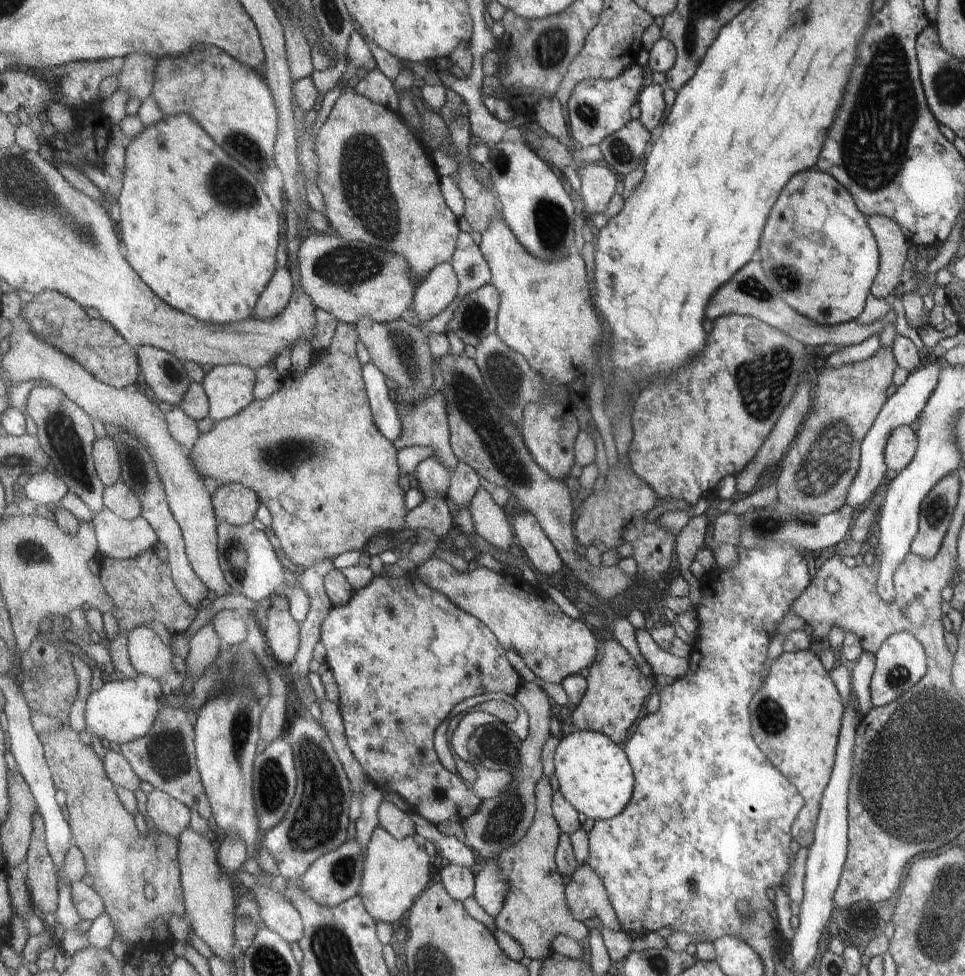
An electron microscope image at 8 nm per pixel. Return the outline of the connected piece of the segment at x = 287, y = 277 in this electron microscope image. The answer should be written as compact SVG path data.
M278 267L256 306L255 317L267 320L281 314L295 290L294 278L288 268Z

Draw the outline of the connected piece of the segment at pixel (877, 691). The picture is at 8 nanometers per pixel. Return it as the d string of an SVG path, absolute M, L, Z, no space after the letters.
M905 631L893 633L878 646L874 654L874 671L870 678L869 692L873 707L882 707L898 696L909 692L926 671L926 656L921 643L913 634Z

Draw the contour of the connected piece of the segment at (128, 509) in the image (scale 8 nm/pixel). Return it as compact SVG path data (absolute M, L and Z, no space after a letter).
M120 480L104 488L104 503L118 517L128 521L142 515L141 499L125 481Z

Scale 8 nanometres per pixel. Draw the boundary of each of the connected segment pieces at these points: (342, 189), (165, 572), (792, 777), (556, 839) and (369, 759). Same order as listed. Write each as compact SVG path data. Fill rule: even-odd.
M353 88L341 90L329 116L318 130L316 151L320 160L317 184L324 194L326 216L332 232L345 240L366 242L406 256L417 288L437 265L453 260L461 232L457 215L446 203L430 150L397 112L389 111L364 95L355 94Z
M154 549L130 559L105 557L97 572L105 590L115 601L116 612L113 616L117 619L119 630L131 632L137 627L143 627L145 622L157 620L171 634L178 634L185 633L191 622L195 622L197 610L189 606L185 597L177 590L171 578L170 562L161 561Z
M784 649L770 664L757 696L752 697L753 704L749 703L748 708L753 708L753 740L761 744L761 752L765 754L765 758L797 789L803 799L803 806L791 823L790 837L800 847L807 849L814 839L819 801L830 777L844 706L828 672L823 669L818 656L810 649Z
M543 775L536 786L536 818L527 836L514 847L506 848L494 860L498 869L510 883L501 914L495 918L496 928L513 935L531 959L544 960L554 953L553 941L559 935L583 940L589 936L589 928L572 915L566 897L566 886L560 868L556 863L556 852L560 843L562 828L557 822L552 804L554 792L549 777Z
M407 574L401 578L376 576L371 581L371 584L368 584L365 588L355 590L353 598L351 598L346 605L333 607L323 623L321 641L323 641L323 644L326 646L327 665L333 671L340 688L341 698L339 706L342 710L350 749L353 751L355 758L361 763L361 766L365 769L369 778L383 791L389 790L400 794L411 804L415 812L424 816L433 824L441 824L441 822L457 822L457 824L463 824L465 819L473 816L479 810L483 799L477 796L477 794L469 788L467 782L459 777L458 774L449 772L449 770L441 764L441 760L437 758L437 752L435 752L435 730L443 724L443 721L451 714L451 710L453 710L457 704L471 698L471 696L487 694L487 692L504 692L505 694L515 697L517 691L520 690L523 677L520 675L520 672L517 672L517 670L511 666L511 662L507 660L505 649L496 633L489 628L487 623L484 623L476 616L459 608L452 600L449 600L446 594L425 584L417 574ZM435 638L443 640L441 644L459 646L459 648L457 648L457 654L459 654L457 660L459 660L459 662L455 662L455 664L443 664L443 662L437 658L437 654L433 652L433 648L431 648L431 640L435 640Z

